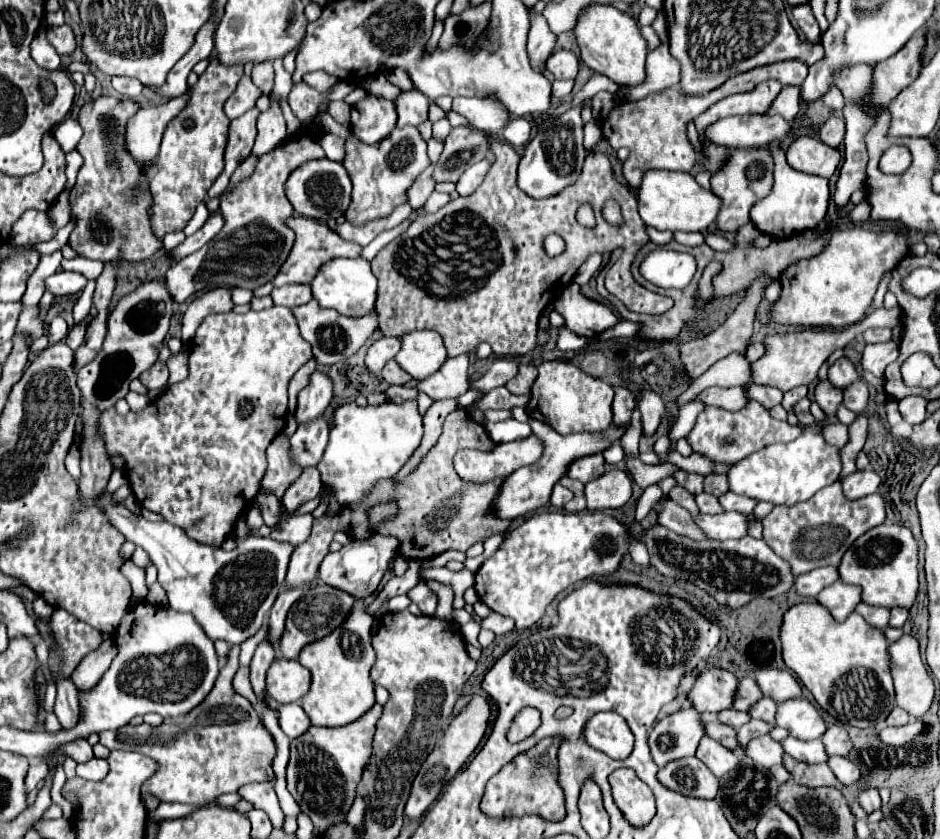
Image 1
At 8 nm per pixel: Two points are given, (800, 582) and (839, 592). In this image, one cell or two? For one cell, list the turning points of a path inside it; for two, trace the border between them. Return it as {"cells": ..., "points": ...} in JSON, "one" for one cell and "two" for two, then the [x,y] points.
{"cells":"two","points":[[816,599],[823,589],[840,580]]}

